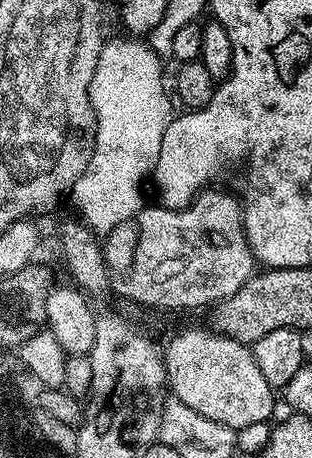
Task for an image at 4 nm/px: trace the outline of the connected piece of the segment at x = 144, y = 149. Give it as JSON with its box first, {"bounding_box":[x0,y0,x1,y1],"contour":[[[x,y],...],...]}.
{"bounding_box":[69,38,173,236],"contour":[[[119,38],[116,42],[111,40],[104,41],[103,51],[99,54],[97,60],[97,68],[93,72],[93,80],[91,81],[91,107],[95,113],[95,150],[91,153],[91,159],[89,164],[85,168],[83,175],[75,181],[74,186],[69,191],[69,198],[75,201],[75,206],[80,210],[82,221],[86,222],[96,235],[106,236],[111,230],[117,228],[118,225],[123,222],[132,221],[138,215],[139,211],[144,209],[145,202],[143,202],[143,181],[148,181],[149,175],[154,171],[157,164],[157,156],[161,156],[161,140],[165,137],[165,128],[169,128],[173,117],[173,111],[171,111],[171,102],[173,106],[173,98],[167,90],[163,87],[163,66],[164,63],[157,55],[151,50],[150,45],[143,40],[127,40],[131,42],[125,42]]]}

